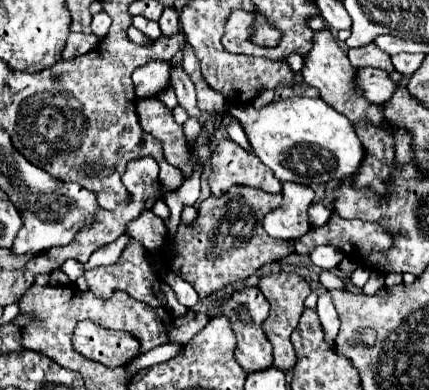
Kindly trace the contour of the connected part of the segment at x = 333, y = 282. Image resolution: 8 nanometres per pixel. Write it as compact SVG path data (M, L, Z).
M323 270L319 274L319 282L327 288L327 290L341 290L341 292L347 292L347 282L341 280L335 272L331 270Z

